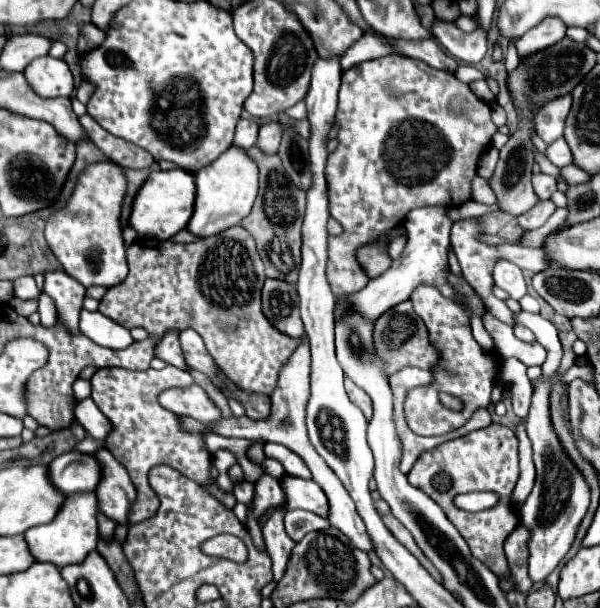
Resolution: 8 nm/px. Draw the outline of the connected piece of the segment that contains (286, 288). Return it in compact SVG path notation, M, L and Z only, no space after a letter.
M267 278L263 286L263 314L289 336L301 336L303 320L299 318L299 294L295 284Z

